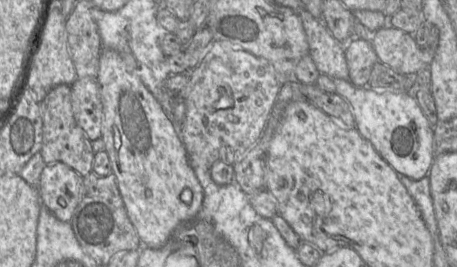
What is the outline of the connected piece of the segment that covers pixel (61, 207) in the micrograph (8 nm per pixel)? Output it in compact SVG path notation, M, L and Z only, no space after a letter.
M63 162L46 164L37 185L43 206L60 221L71 222L83 194L83 177Z

